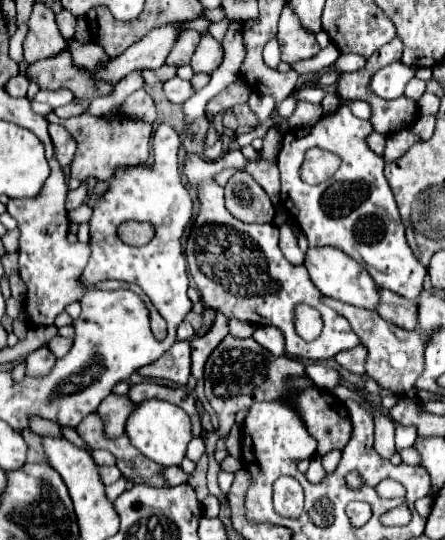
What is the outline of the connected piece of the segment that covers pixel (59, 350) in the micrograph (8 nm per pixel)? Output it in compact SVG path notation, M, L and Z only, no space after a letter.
M56 335L56 337L50 341L50 351L52 351L58 359L64 357L70 349L72 349L72 339L66 339L66 337Z

